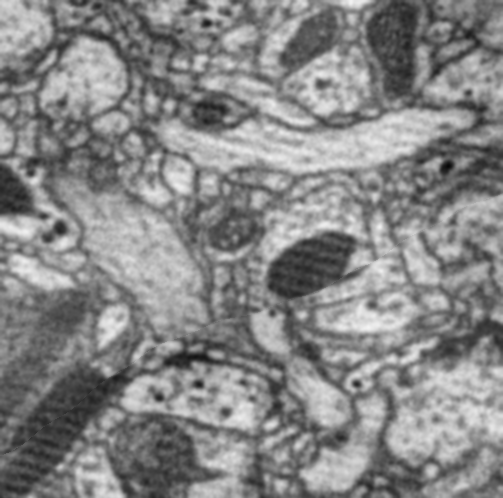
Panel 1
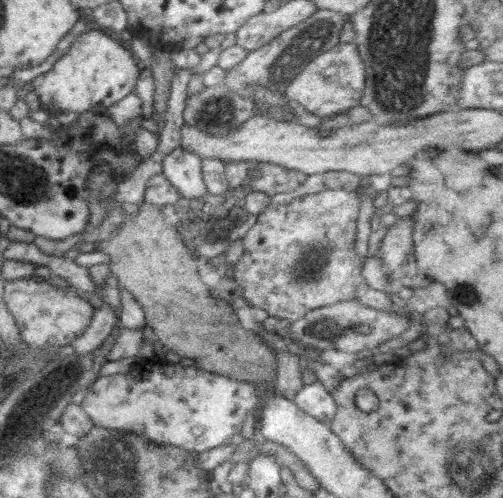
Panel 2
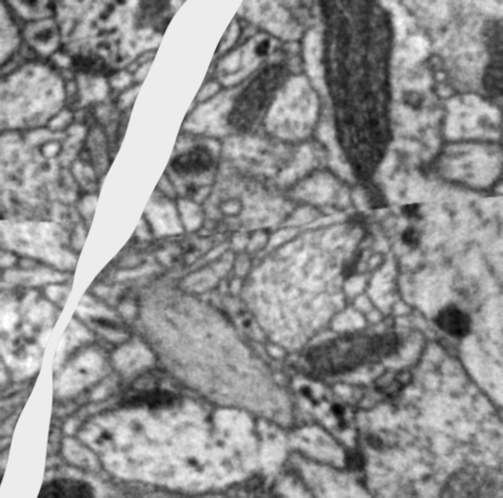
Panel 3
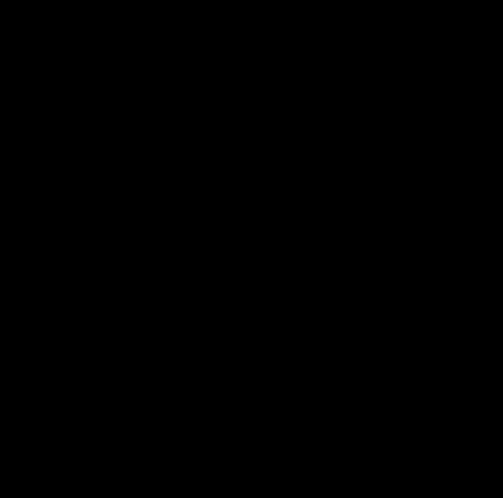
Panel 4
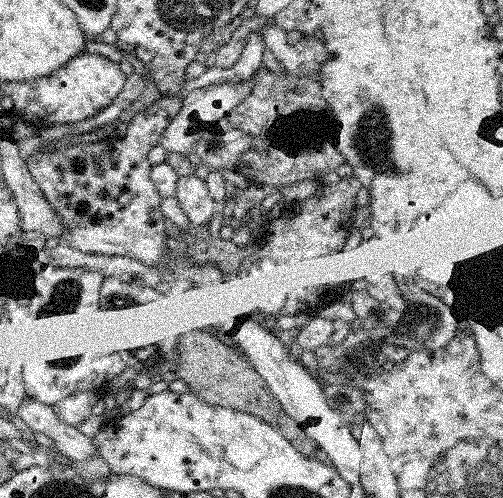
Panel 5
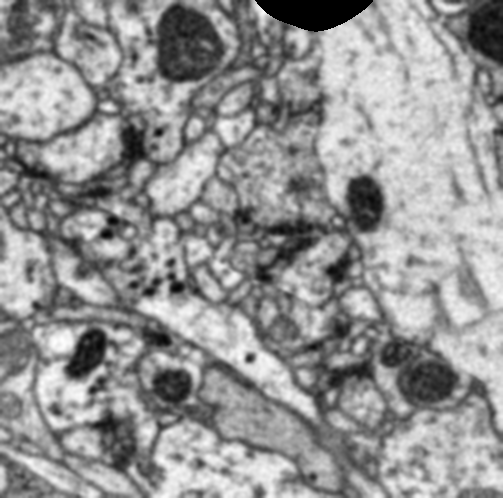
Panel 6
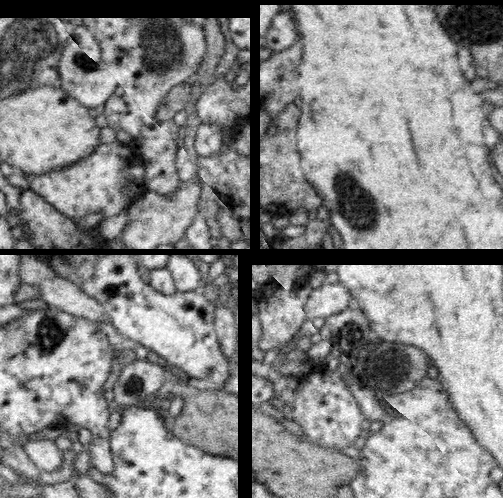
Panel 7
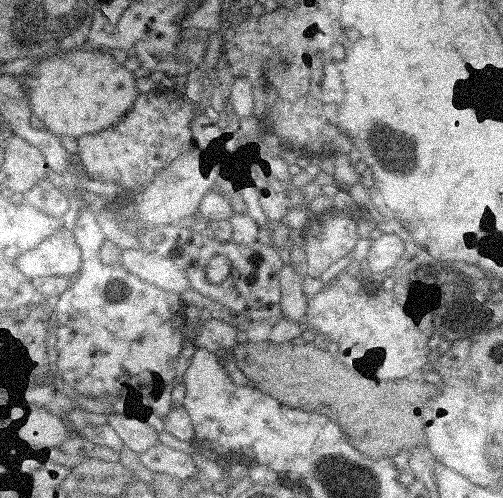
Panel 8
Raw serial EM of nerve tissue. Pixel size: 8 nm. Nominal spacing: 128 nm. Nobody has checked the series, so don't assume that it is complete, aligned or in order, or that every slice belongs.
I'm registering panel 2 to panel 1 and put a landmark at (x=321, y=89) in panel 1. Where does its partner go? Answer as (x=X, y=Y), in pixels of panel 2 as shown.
(x=326, y=87)

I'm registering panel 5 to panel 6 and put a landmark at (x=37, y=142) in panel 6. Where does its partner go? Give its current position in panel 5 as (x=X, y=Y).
(x=35, y=92)

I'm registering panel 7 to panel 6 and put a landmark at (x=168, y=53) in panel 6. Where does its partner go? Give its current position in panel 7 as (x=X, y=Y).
(x=143, y=53)

